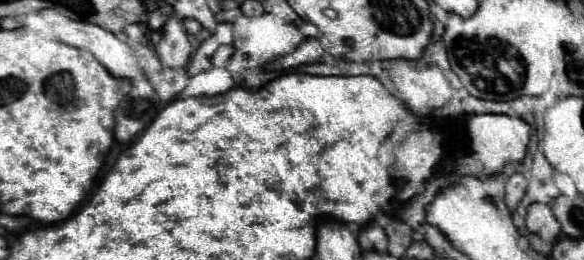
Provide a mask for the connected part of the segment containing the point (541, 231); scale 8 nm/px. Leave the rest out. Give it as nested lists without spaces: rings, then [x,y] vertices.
[[[530,204],[526,214],[526,226],[532,234],[538,234],[546,242],[556,242],[560,238],[558,222],[552,216],[552,210],[548,204]]]

